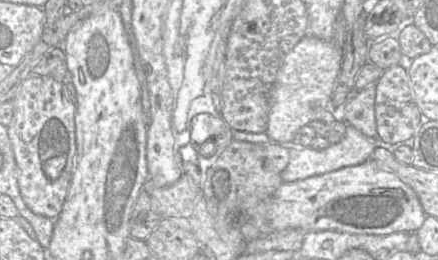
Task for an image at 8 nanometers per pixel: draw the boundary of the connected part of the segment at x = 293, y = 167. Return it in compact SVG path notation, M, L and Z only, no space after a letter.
M347 124L345 134L340 142L331 144L324 150L314 150L311 147L297 147L290 144L281 144L289 149L290 159L286 168L280 173L283 182L293 182L311 176L332 172L347 166L354 166L369 160L373 151L379 146L377 138L370 138L356 128Z

